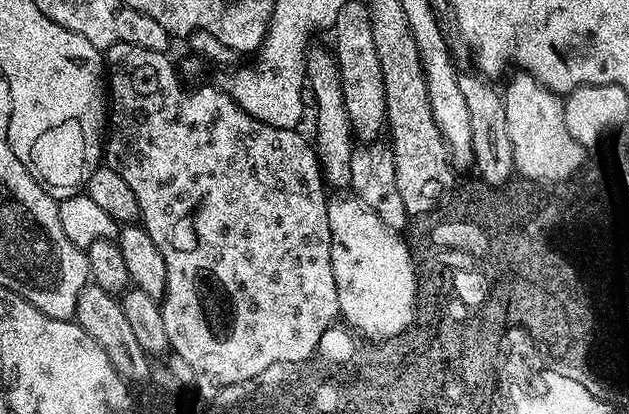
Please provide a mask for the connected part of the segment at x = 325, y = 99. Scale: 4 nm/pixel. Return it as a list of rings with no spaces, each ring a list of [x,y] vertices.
[[[313,45],[306,54],[306,86],[310,98],[316,101],[316,138],[314,149],[320,160],[320,171],[324,173],[329,187],[351,187],[350,164],[354,153],[354,135],[350,116],[346,112],[346,100],[342,94],[342,80],[338,72],[335,53],[331,49]]]

